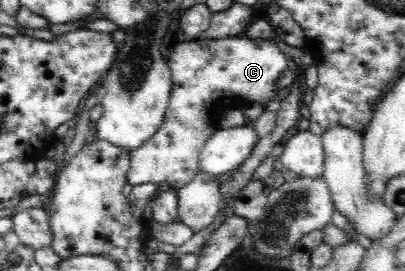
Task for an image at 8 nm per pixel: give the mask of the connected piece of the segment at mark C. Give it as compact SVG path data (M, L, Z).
M244 34L241 36L235 35L234 37L226 36L226 38L198 38L194 41L188 41L182 39L174 45L170 56L167 59L169 67L172 73L172 86L170 92L170 98L168 98L168 104L166 110L164 110L164 118L162 118L162 124L154 131L154 134L150 134L150 138L146 138L136 150L131 151L131 163L128 169L127 180L132 186L138 186L138 184L146 184L146 182L152 182L157 187L162 183L168 184L172 189L182 188L190 179L199 171L198 160L202 146L210 138L211 134L214 134L216 130L220 128L218 119L220 115L231 108L235 108L241 105L252 104L254 102L261 102L266 98L276 98L276 92L279 90L276 86L276 78L280 76L281 72L284 72L288 68L288 57L282 53L282 50L278 48L274 39L262 39L262 38L248 38Z

